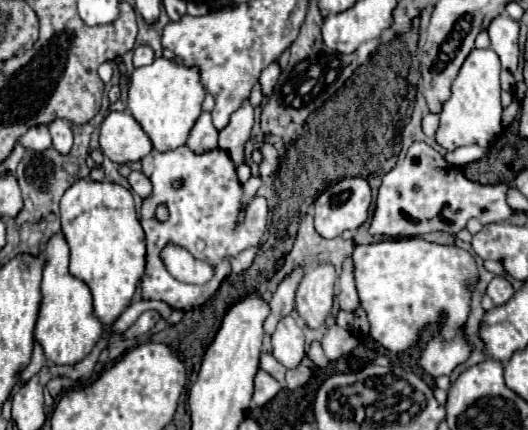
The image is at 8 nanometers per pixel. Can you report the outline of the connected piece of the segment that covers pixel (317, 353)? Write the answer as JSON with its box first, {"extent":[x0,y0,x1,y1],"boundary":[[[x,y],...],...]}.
{"extent":[308,343,330,369],"boundary":[[[312,343],[310,345],[310,351],[308,351],[308,357],[320,367],[320,369],[326,369],[328,365],[330,365],[330,361],[326,359],[326,355],[322,353],[322,347],[320,347],[320,343]]]}

